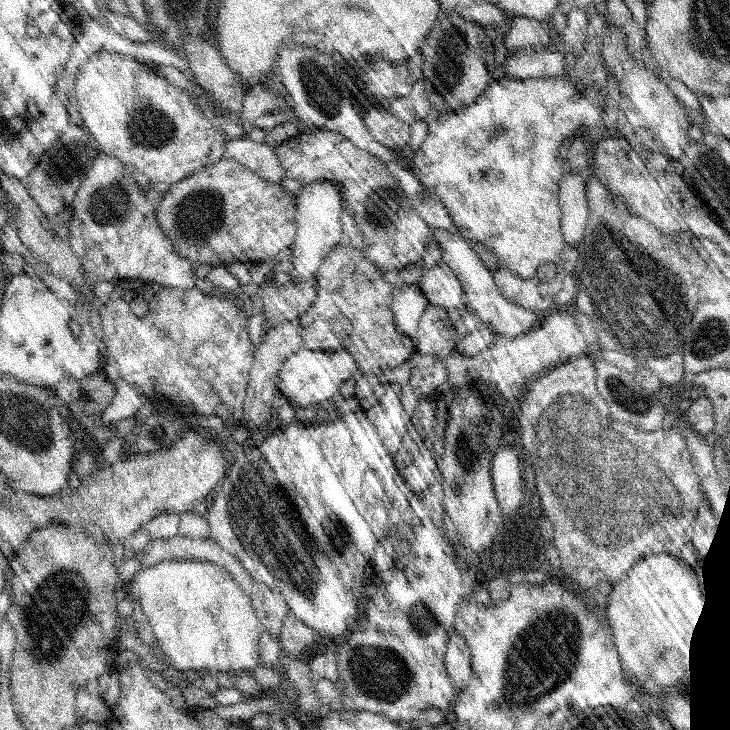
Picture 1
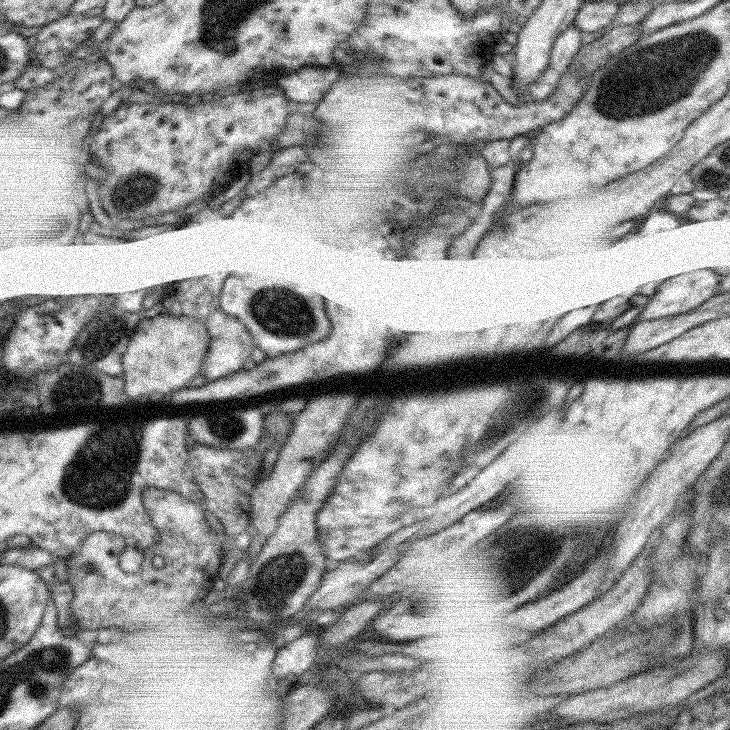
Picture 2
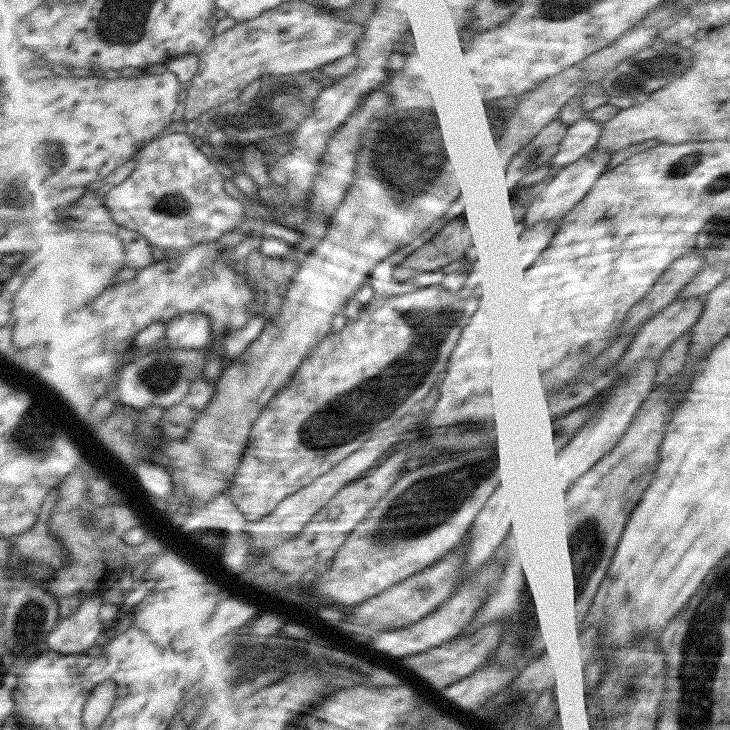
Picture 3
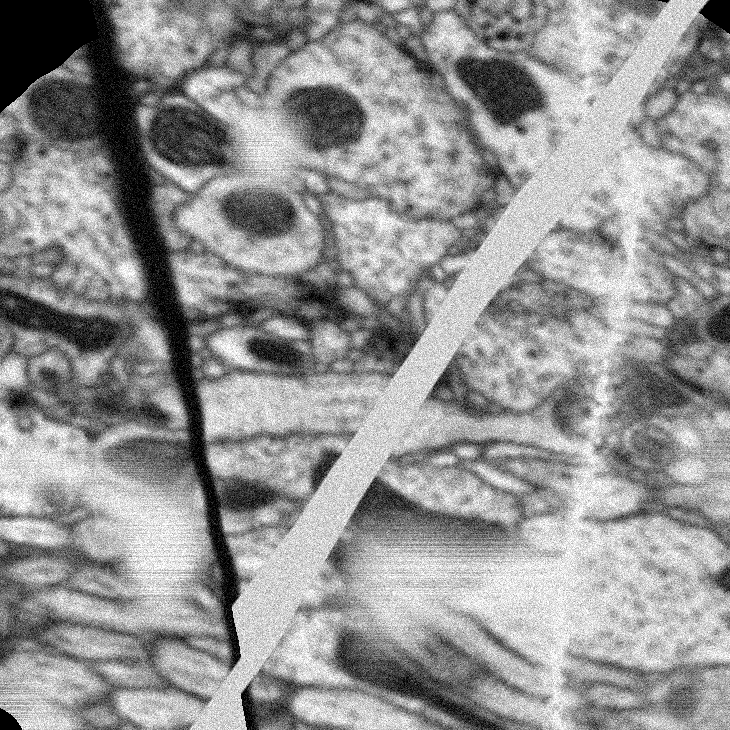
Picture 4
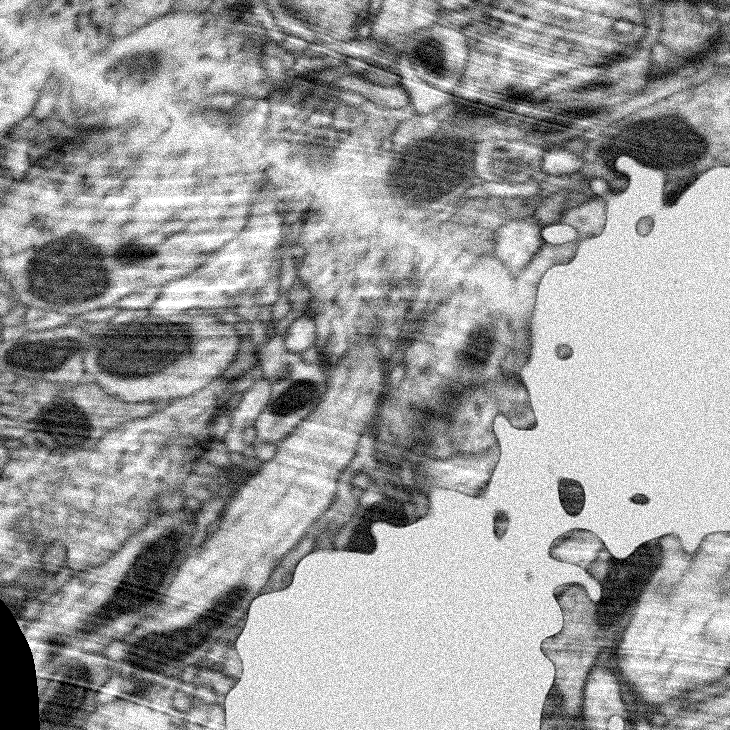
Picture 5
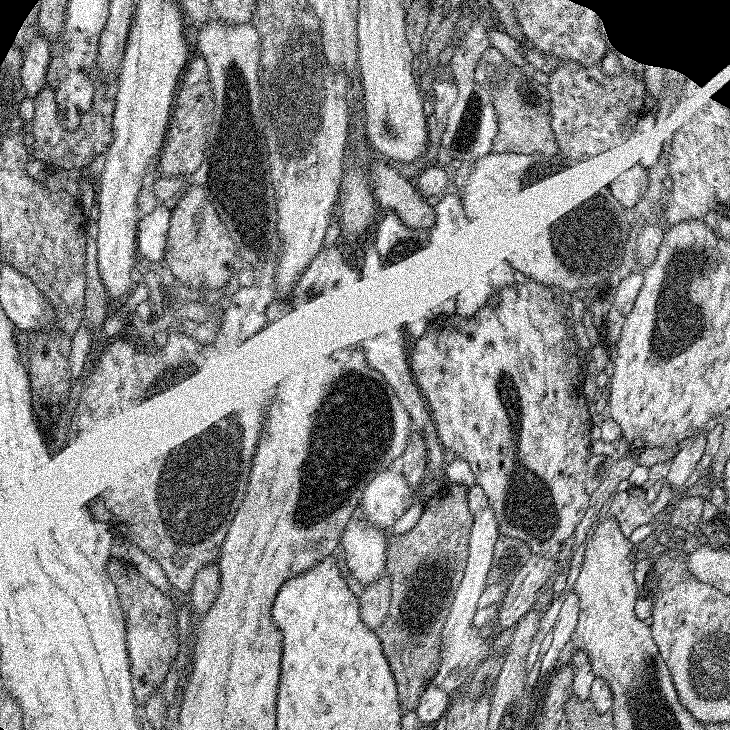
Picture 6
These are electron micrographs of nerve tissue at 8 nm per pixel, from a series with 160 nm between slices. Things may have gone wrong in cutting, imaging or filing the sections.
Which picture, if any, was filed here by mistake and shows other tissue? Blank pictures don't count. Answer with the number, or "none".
1

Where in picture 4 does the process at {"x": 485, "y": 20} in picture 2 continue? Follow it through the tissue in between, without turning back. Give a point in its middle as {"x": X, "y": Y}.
{"x": 657, "y": 185}

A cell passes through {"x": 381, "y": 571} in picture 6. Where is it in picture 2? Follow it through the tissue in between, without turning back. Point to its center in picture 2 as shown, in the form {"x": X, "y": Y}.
{"x": 680, "y": 294}

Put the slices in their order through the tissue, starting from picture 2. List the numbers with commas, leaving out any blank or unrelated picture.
2, 3, 4, 5, 6

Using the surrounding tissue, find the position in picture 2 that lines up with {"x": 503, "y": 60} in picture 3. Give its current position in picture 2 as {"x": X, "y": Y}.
{"x": 567, "y": 153}

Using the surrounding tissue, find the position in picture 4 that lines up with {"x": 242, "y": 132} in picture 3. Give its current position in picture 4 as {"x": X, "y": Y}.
{"x": 527, "y": 303}

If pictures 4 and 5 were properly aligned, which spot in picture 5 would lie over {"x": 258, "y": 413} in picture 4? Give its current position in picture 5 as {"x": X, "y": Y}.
{"x": 320, "y": 449}

